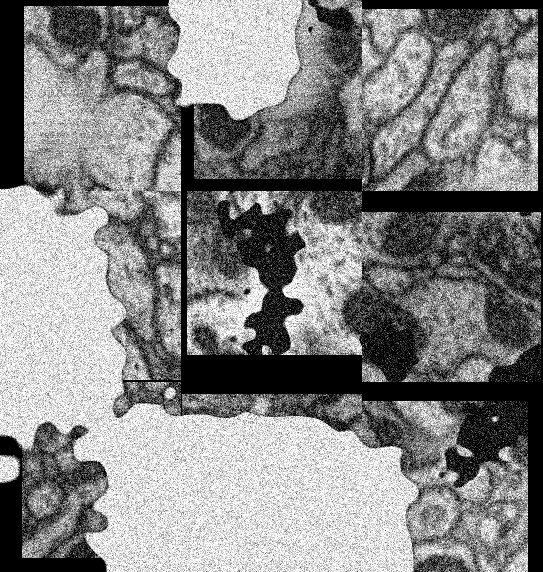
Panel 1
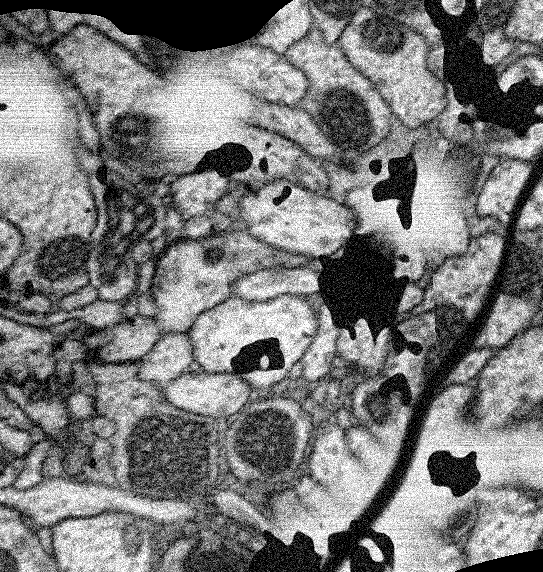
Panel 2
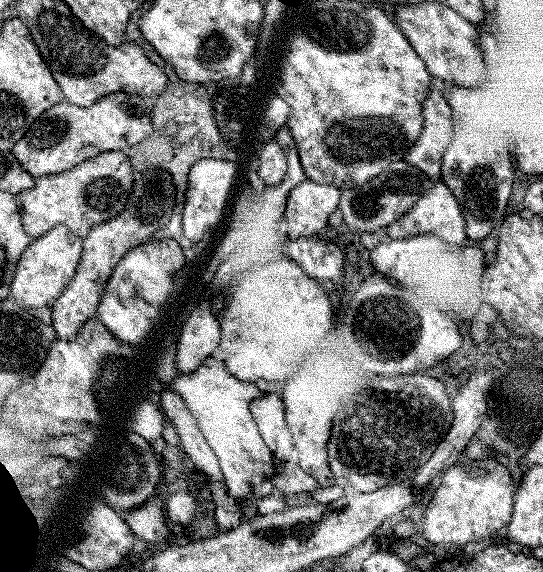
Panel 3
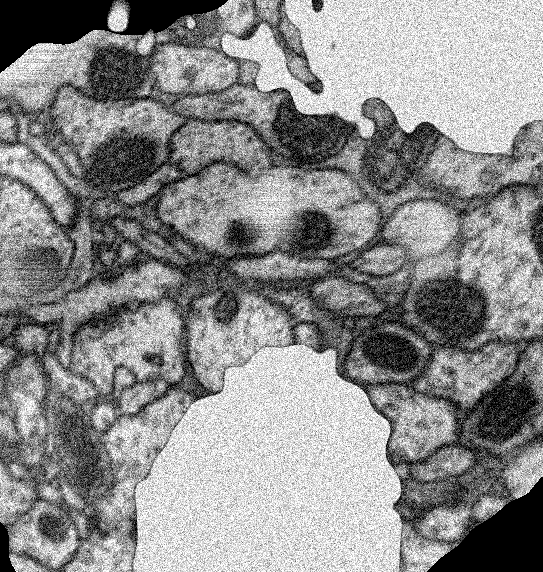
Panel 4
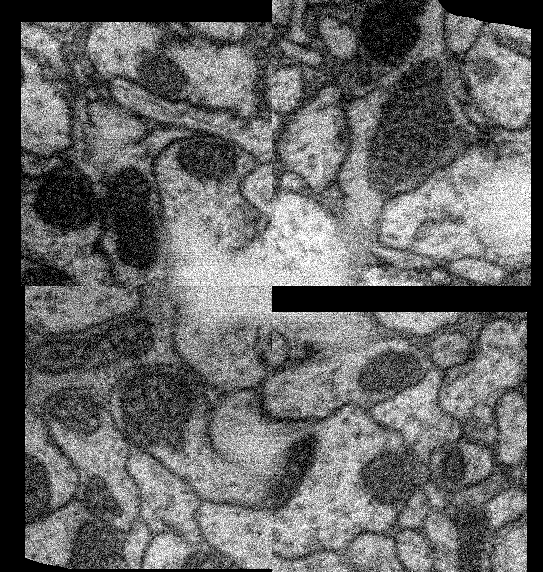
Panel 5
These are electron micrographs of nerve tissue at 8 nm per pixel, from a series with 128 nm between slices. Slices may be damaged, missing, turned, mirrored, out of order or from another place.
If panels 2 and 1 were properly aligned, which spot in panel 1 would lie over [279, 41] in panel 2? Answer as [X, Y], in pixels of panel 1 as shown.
[372, 54]

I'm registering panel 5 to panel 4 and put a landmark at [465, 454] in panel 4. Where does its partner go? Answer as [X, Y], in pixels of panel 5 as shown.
[464, 353]

